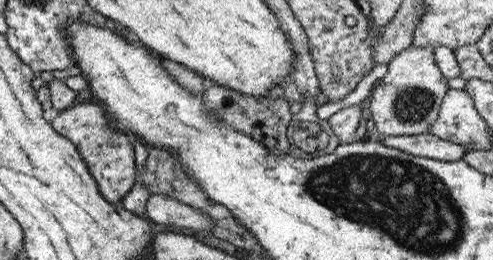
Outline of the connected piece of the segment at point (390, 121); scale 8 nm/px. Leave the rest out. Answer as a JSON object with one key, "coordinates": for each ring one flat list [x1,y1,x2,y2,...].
{"coordinates":[[410,46,390,59,386,75,371,91,370,113,377,131,388,136,407,136,428,133,430,124,438,118,440,106,449,90,434,60,434,46]]}

